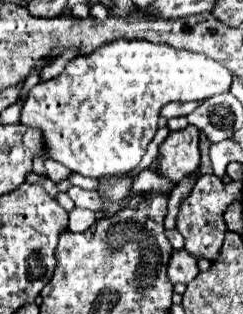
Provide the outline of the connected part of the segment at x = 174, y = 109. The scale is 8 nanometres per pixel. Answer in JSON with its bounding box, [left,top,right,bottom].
[162,101,200,119]

